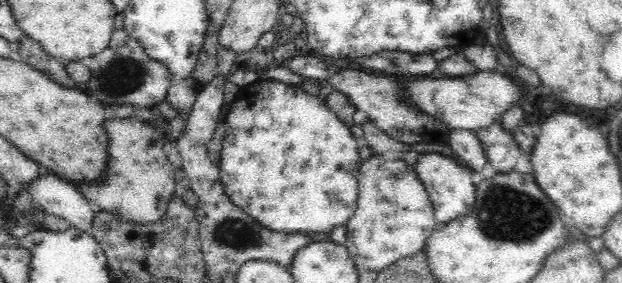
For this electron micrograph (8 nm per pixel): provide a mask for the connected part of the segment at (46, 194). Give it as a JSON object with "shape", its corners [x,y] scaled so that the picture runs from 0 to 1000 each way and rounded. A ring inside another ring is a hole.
{"shape":[[[68,618],[50,643],[47,678],[72,756],[95,763],[127,816],[146,820],[154,749],[114,643]]]}

